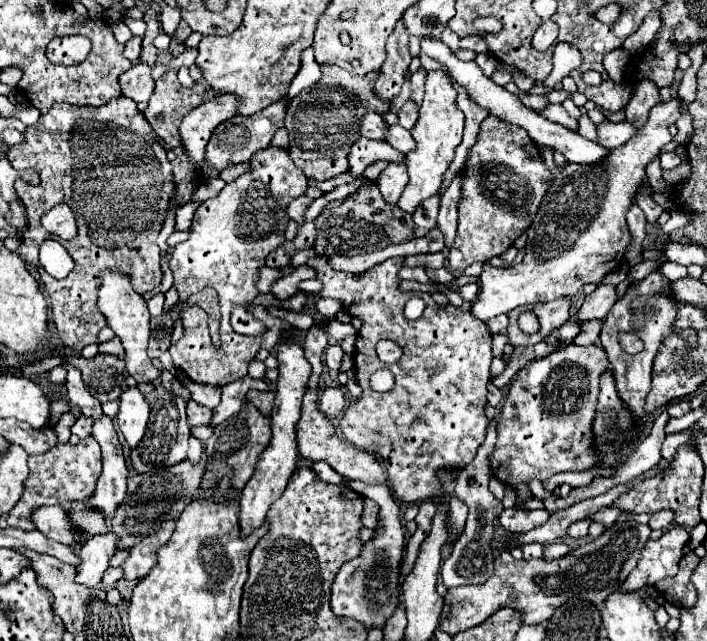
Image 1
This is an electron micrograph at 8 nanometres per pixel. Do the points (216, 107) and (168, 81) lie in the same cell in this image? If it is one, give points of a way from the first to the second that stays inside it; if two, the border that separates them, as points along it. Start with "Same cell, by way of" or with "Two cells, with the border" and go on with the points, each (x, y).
Two cells, with the border (181, 148), (179, 126), (181, 125), (182, 119), (187, 114), (190, 114), (195, 108), (198, 108), (202, 103), (204, 103)

